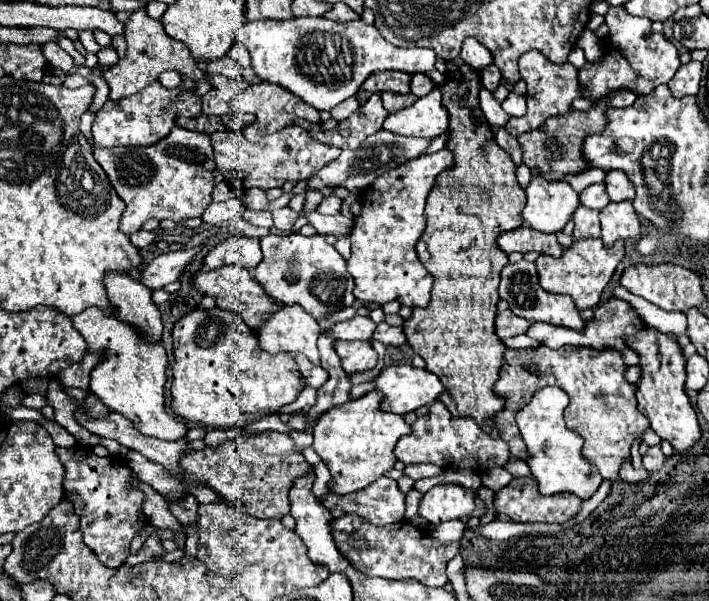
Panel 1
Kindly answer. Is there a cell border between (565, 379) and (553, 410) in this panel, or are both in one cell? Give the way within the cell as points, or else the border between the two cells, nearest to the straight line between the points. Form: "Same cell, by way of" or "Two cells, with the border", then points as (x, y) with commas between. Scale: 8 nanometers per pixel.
Two cells, with the border (535, 394), (536, 391), (542, 390), (547, 386), (556, 386), (564, 390), (570, 400), (568, 408), (564, 413), (564, 419), (567, 426), (573, 430)

